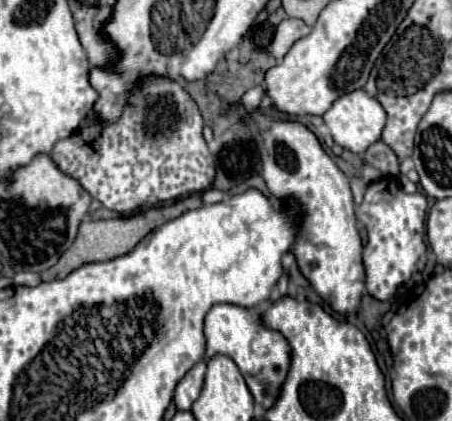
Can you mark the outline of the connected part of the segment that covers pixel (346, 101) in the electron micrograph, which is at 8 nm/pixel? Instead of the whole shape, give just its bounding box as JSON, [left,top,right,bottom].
[323,89,387,153]

